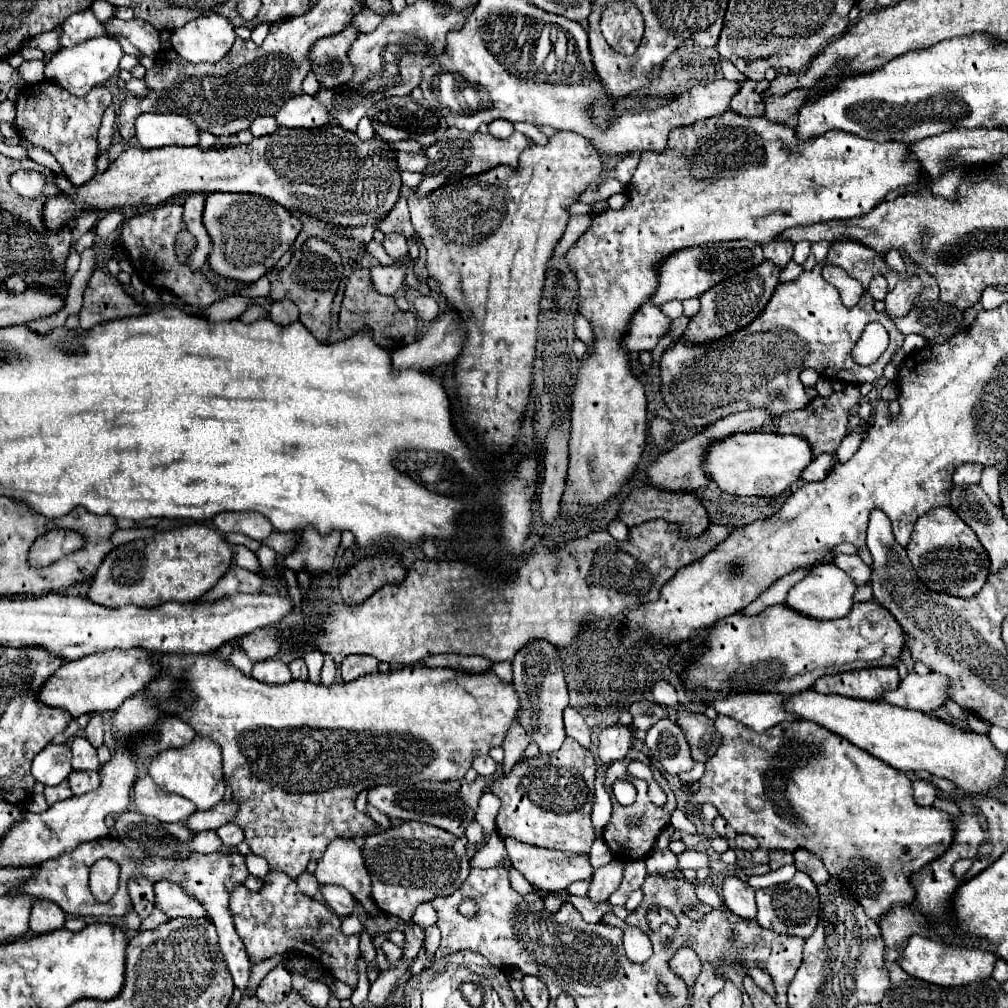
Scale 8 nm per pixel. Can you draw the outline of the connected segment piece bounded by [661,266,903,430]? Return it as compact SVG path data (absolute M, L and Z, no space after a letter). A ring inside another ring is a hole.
M821 266L803 272L797 280L779 284L773 298L761 316L745 330L735 332L713 344L683 344L675 342L661 358L661 394L669 410L689 428L701 430L729 414L749 408L765 408L773 416L799 410L809 402L805 386L801 390L801 364L827 376L831 382L843 380L845 384L875 382L883 376L885 364L901 348L903 336L887 316L873 310L869 292L853 308L841 302L839 290L827 284L821 276ZM869 322L881 322L889 332L887 354L871 366L859 366L851 358L855 342L861 338ZM777 342L781 346L777 348ZM781 392L781 398L775 394Z

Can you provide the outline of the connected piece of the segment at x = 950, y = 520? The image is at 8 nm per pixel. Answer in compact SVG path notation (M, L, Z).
M949 506L923 514L917 520L905 550L919 580L935 592L971 598L983 588L989 576L989 558L985 548L981 548L973 530Z

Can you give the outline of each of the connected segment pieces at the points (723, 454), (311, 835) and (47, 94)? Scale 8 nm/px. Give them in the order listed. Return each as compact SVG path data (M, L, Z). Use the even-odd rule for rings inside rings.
M743 432L743 434L733 434L725 436L725 440L717 440L715 444L709 444L709 452L705 456L705 474L715 480L715 484L733 496L769 496L769 498L779 498L785 494L791 484L799 482L801 472L809 466L813 460L811 446L807 440L801 436L781 436L773 432Z
M187 654L187 656L157 656L157 662L161 664L161 672L157 674L157 680L153 680L147 690L159 698L159 710L169 716L179 716L181 720L187 720L191 728L203 738L215 740L223 748L223 772L225 780L233 790L233 798L239 804L237 814L233 816L233 824L243 828L245 842L249 844L251 852L257 856L263 856L269 862L271 870L285 872L287 876L293 876L293 880L305 872L309 860L319 860L329 846L331 840L335 838L365 838L367 834L373 834L378 825L368 815L355 810L353 800L357 794L365 788L373 788L377 784L417 784L423 780L429 782L443 782L443 780L459 780L465 776L465 772L471 768L471 762L477 754L487 754L493 746L501 746L509 726L513 720L519 718L519 696L515 694L513 682L503 684L493 670L481 672L481 676L465 676L465 672L453 672L451 668L427 668L427 666L405 666L399 670L391 672L377 672L377 674L367 674L361 676L353 682L343 682L343 684L333 684L333 686L323 686L323 684L311 684L311 682L301 682L301 680L291 680L289 684L283 686L269 686L259 680L253 680L245 676L239 668L235 668L229 660L221 660L217 654ZM183 686L191 692L193 700L191 704L185 704L183 700L177 698L179 690Z
M51 82L31 84L19 90L19 96L15 100L17 116L13 124L19 136L35 146L45 148L57 158L65 178L73 186L81 186L89 182L97 172L97 130L101 124L101 116L105 108L112 104L112 99L110 91L101 85L95 86L87 96L77 98Z

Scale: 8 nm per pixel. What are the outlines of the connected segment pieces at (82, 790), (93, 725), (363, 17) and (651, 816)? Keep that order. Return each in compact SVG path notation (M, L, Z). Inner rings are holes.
M71 772L67 780L69 780L69 786L71 786L71 790L73 790L75 796L93 792L101 784L99 772Z
M99 714L91 716L91 722L85 728L85 738L93 744L93 748L99 748L103 744L103 718Z
M365 8L365 12L361 12L361 14L357 14L357 16L353 18L353 24L355 24L361 32L371 32L371 30L381 22L381 18L385 18L383 12L373 12L371 8Z
M632 749L625 760L615 761L613 764L611 763L605 776L605 790L607 790L609 794L611 794L611 786L613 786L613 782L615 782L615 780L629 780L629 782L637 788L637 800L635 800L631 806L621 806L621 804L617 804L617 802L615 802L615 798L613 798L613 814L611 814L611 820L609 820L609 824L607 824L605 832L603 832L603 840L605 840L605 844L609 846L609 850L613 852L613 856L615 856L617 860L621 860L621 862L645 860L645 858L651 854L651 850L653 850L653 846L655 846L655 840L657 840L659 832L661 832L661 830L669 824L671 812L673 812L673 810L675 810L675 806L677 806L675 796L673 796L673 792L671 792L671 788L669 788L667 780L659 774L659 770L657 770L657 768L655 768L653 778L659 782L659 786L661 786L661 788L663 788L663 792L667 794L669 802L667 802L667 806L657 808L657 806L649 800L649 796L647 796L647 782L645 782L645 780L639 780L639 778L633 778L633 776L629 776L627 772L628 763L632 760L639 760L641 762L645 762L647 766L651 766L651 762L647 760L647 756L636 749ZM635 816L637 816L637 818L643 818L643 824L641 824L641 826L637 826L637 828L631 828L631 826L629 826L629 820L631 820L631 818L635 818Z

